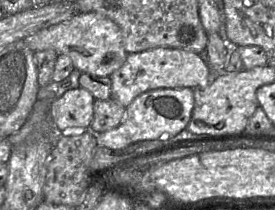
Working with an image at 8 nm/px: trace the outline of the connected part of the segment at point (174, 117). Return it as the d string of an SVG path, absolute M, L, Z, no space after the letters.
M165 88L144 92L126 107L124 119L118 127L94 134L97 145L121 150L140 141L169 139L187 128L193 108L194 90L191 88Z

